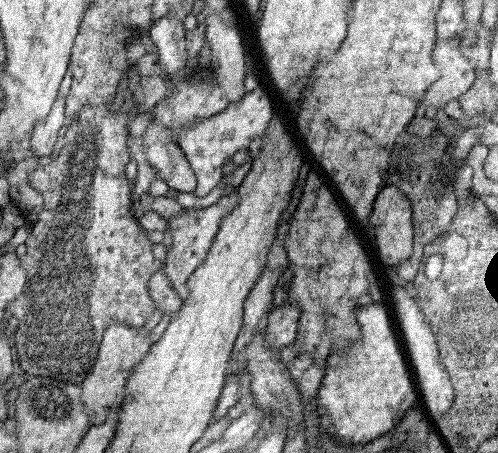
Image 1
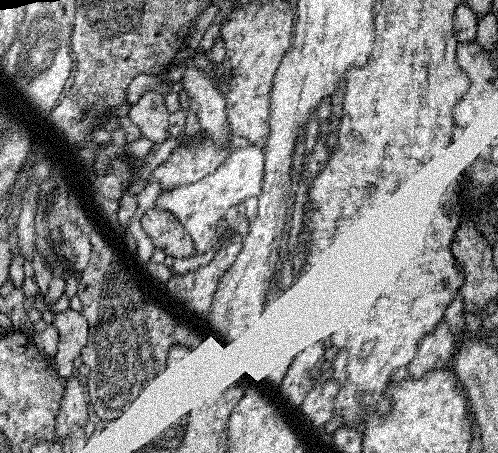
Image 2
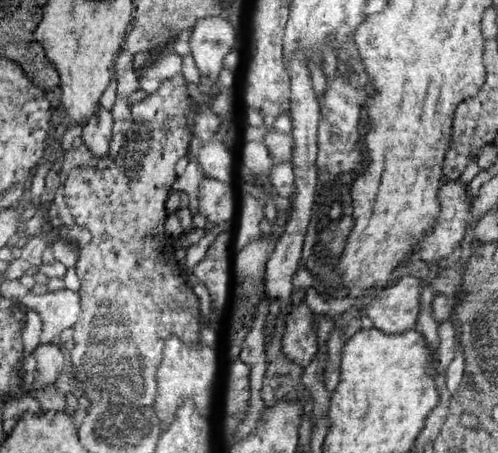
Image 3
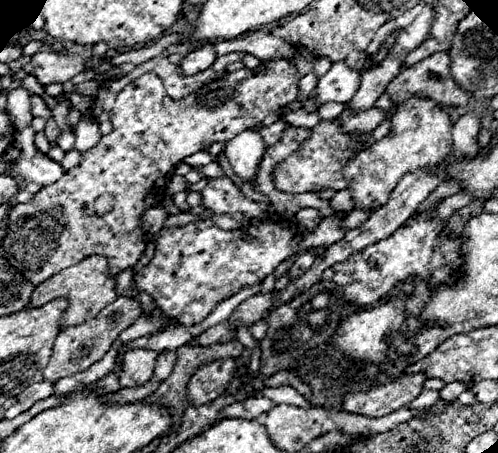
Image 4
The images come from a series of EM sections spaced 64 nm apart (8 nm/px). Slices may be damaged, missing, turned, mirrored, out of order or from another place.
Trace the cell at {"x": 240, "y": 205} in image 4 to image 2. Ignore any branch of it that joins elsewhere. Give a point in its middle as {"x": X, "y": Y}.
{"x": 167, "y": 233}

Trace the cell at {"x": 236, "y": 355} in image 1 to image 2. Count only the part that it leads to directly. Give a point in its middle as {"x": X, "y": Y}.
{"x": 297, "y": 384}

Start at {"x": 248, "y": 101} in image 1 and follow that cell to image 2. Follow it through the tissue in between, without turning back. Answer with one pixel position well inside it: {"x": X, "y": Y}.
{"x": 204, "y": 203}

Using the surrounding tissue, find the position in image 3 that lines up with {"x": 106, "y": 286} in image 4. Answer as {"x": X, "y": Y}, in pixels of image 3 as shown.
{"x": 203, "y": 349}

